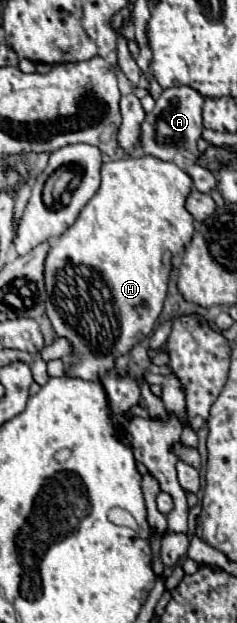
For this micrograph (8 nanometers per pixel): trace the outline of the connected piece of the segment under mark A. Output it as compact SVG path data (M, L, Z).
M187 85L165 89L161 97L155 101L155 109L147 115L145 123L141 125L143 151L163 161L171 161L177 153L181 153L189 161L195 161L199 155L197 141L203 131L203 121L201 121L203 101L205 99L201 97L201 93L197 93L193 87L187 87Z

